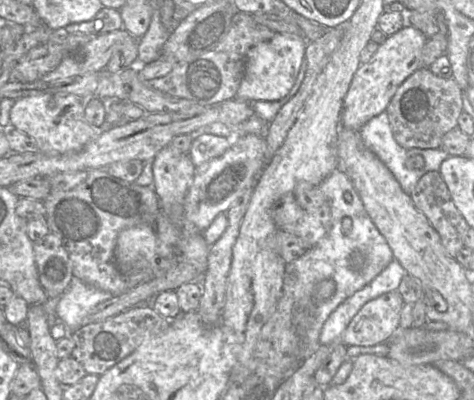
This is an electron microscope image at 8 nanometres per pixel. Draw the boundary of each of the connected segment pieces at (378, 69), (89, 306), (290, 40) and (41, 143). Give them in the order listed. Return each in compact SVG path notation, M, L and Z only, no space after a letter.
M413 26L403 27L379 45L371 59L360 64L343 101L341 126L360 131L373 117L386 111L399 86L421 67L421 54L427 41L425 35Z
M73 276L67 290L55 300L55 312L70 334L89 324L89 315L93 309L112 297L114 297L112 293L98 289Z
M275 33L272 39L251 47L246 54L244 75L236 98L255 102L276 101L286 96L297 78L306 44L307 41L299 36Z
M58 93L19 98L10 110L10 127L31 137L41 153L64 154L79 150L98 133L84 118L86 100L72 94Z

